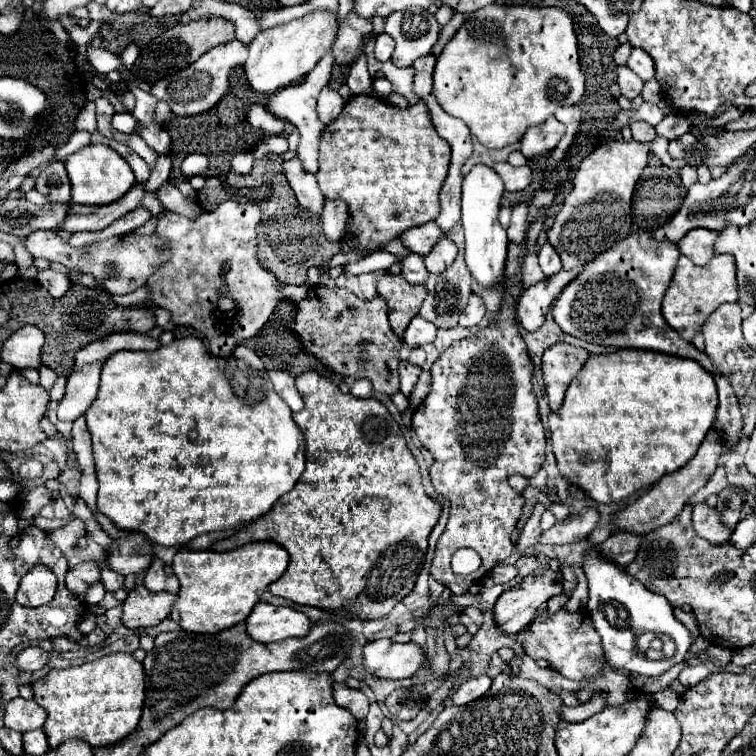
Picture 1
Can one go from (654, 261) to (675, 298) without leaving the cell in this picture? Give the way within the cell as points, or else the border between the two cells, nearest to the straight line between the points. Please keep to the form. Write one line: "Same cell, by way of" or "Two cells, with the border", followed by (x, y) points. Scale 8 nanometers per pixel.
Two cells, with the border (681, 255), (678, 259), (673, 279), (663, 298), (662, 315), (667, 324), (683, 340), (692, 342)

